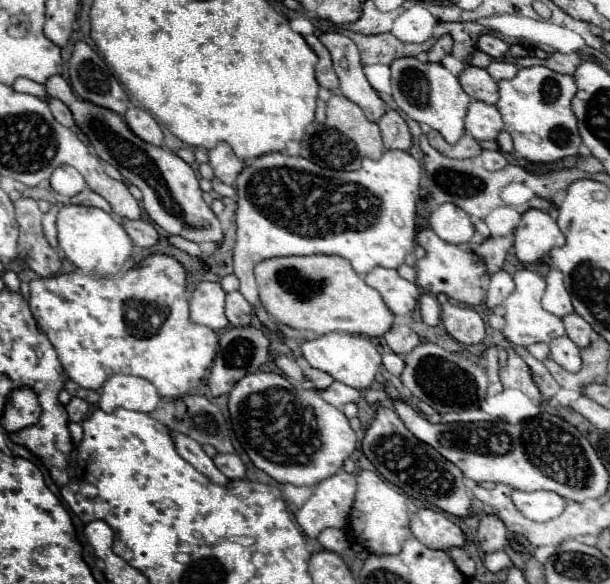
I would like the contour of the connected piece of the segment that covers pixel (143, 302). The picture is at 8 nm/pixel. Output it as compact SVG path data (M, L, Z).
M149 254L135 268L115 278L93 278L81 272L31 280L29 308L55 346L67 376L83 388L99 390L113 374L133 374L149 380L161 396L179 398L195 390L217 354L217 334L191 322L185 296L187 270L169 254Z

